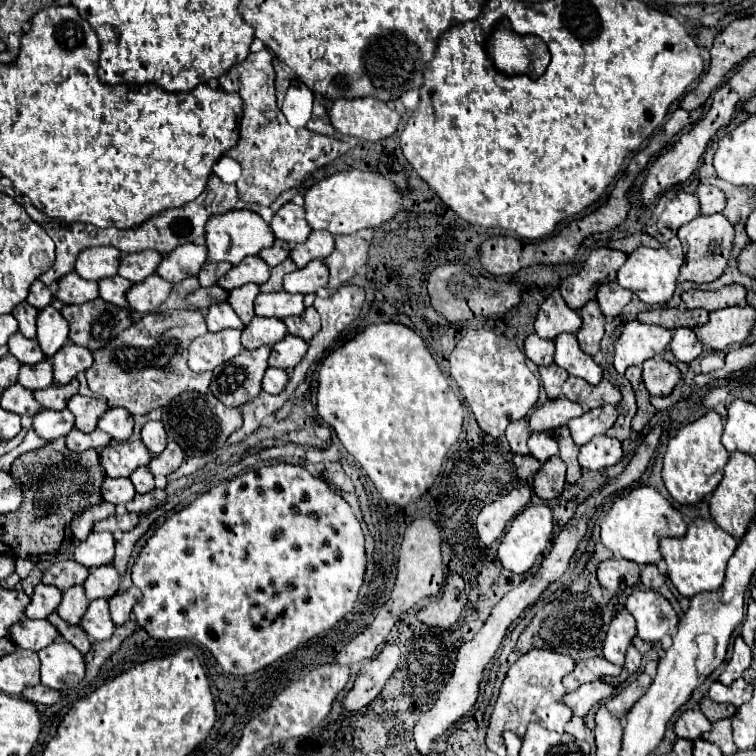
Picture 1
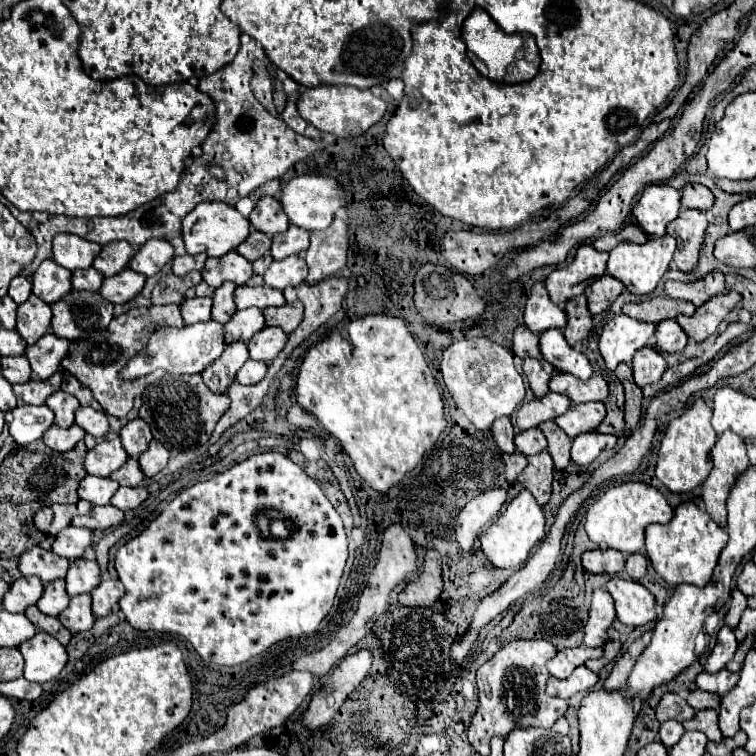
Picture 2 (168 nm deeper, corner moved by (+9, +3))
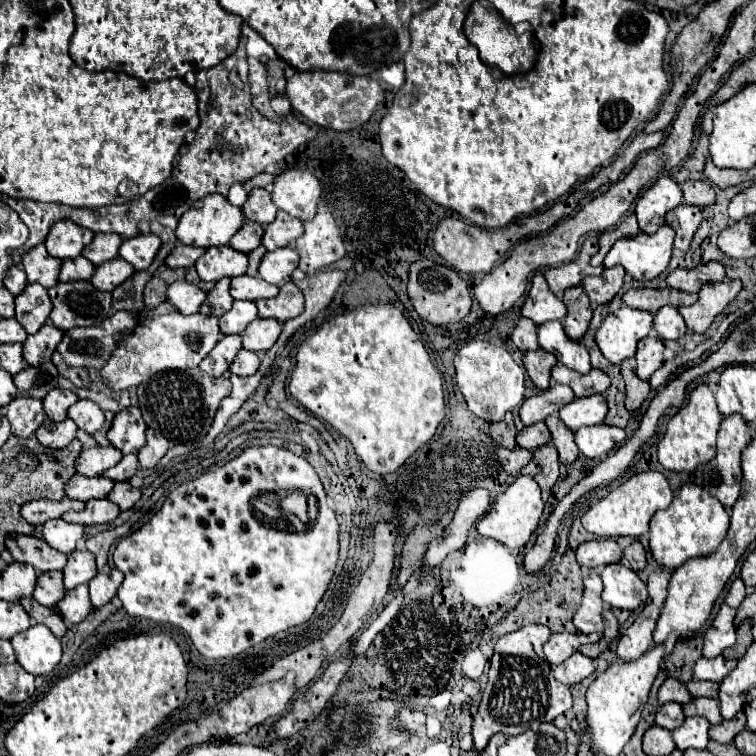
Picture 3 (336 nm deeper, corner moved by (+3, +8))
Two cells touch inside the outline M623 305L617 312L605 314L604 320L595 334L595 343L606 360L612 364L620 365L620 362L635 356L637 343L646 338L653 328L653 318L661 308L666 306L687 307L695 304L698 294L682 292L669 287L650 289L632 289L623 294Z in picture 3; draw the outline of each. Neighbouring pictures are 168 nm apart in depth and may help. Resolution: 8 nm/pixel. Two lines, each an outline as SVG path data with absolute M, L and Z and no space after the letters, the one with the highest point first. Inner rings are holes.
M669 287L658 289L639 288L625 292L622 299L623 305L656 314L666 306L674 306L679 309L679 307L695 304L698 300L698 294L682 292Z
M622 305L617 312L605 314L595 334L595 343L612 364L635 356L637 343L653 328L654 314Z

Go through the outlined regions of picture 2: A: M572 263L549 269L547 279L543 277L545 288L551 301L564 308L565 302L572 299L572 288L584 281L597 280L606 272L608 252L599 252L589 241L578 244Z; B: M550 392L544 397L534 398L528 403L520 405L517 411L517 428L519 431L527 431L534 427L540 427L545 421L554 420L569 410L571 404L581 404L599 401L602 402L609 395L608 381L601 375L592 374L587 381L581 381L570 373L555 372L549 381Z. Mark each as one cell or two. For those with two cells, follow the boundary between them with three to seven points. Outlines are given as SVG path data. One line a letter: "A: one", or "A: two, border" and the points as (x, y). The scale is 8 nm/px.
A: one
B: two, border (550, 392), (564, 394), (572, 403)

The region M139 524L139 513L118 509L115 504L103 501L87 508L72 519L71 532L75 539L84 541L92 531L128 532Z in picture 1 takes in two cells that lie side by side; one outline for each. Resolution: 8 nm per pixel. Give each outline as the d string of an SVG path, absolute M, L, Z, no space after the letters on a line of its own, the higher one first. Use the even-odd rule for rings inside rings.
M103 501L103 504L97 504L96 507L87 508L87 510L77 515L75 519L72 519L72 535L80 541L88 539L88 535L93 531L96 522L115 516L118 510L115 504L105 501Z
M119 509L115 516L110 516L107 520L101 520L94 524L95 532L128 532L136 528L139 524L139 513Z

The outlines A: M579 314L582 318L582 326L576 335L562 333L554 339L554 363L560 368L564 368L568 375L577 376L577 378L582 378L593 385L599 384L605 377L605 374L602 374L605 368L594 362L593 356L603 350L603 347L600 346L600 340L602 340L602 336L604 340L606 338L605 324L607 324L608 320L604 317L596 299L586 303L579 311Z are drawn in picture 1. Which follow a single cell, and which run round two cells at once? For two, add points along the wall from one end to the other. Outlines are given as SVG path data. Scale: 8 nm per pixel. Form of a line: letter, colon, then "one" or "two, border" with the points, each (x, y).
A: two, border (575, 335), (579, 347), (592, 356)

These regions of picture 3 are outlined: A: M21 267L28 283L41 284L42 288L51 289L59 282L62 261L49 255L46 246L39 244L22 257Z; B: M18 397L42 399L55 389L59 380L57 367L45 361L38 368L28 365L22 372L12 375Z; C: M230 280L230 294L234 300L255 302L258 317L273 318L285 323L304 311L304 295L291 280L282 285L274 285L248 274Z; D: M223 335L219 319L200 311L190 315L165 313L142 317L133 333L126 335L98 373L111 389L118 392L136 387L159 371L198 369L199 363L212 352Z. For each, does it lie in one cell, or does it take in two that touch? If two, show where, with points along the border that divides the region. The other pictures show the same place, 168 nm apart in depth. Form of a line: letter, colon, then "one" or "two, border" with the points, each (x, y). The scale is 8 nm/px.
A: one
B: one
C: two, border (280, 285), (276, 295), (254, 301)
D: one

